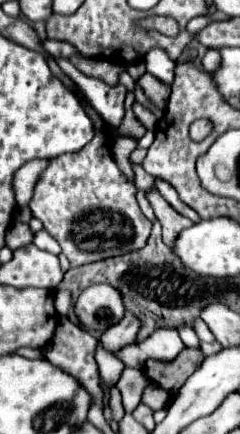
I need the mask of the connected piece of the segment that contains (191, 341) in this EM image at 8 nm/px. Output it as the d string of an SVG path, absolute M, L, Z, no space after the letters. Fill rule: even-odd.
M181 327L179 329L179 335L181 335L181 339L183 339L183 343L187 345L187 347L197 347L197 349L201 349L201 341L199 341L199 337L195 335L195 331L191 329L191 327Z

